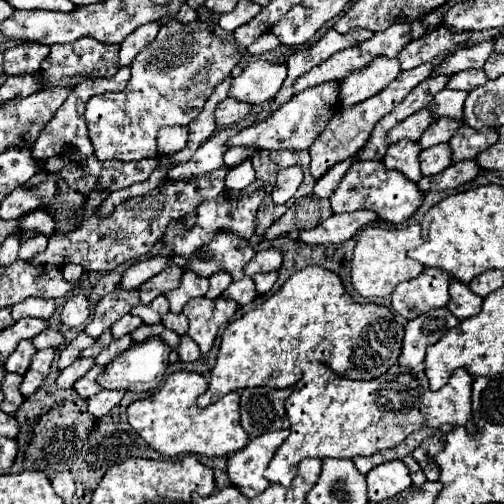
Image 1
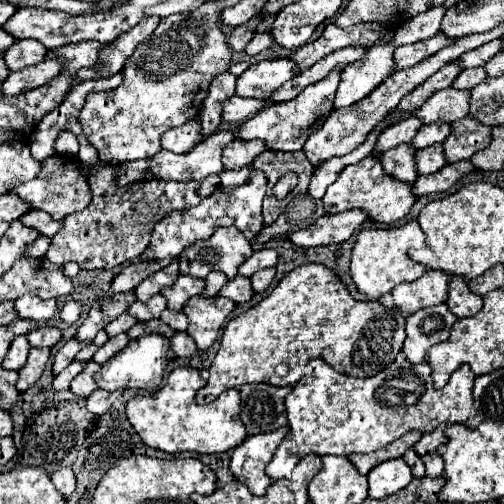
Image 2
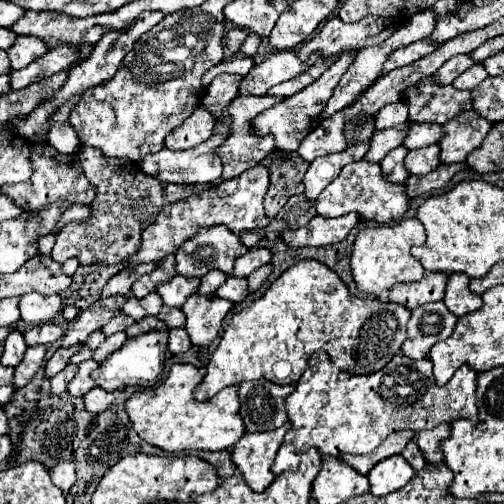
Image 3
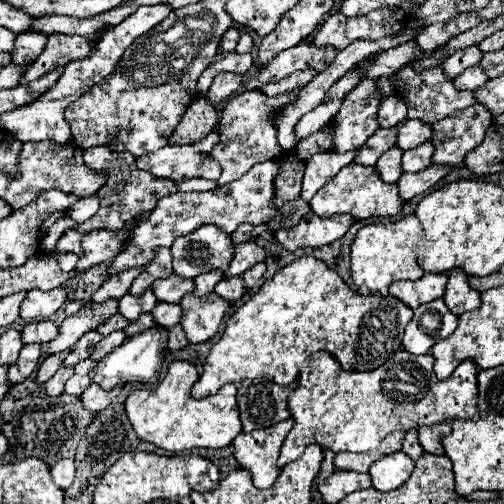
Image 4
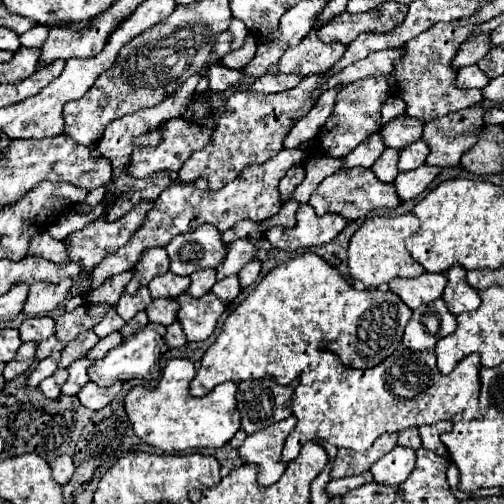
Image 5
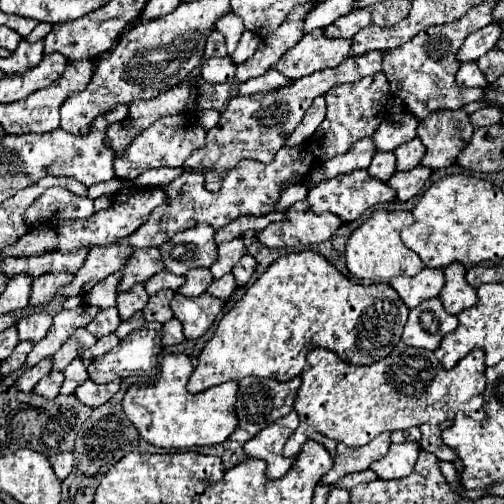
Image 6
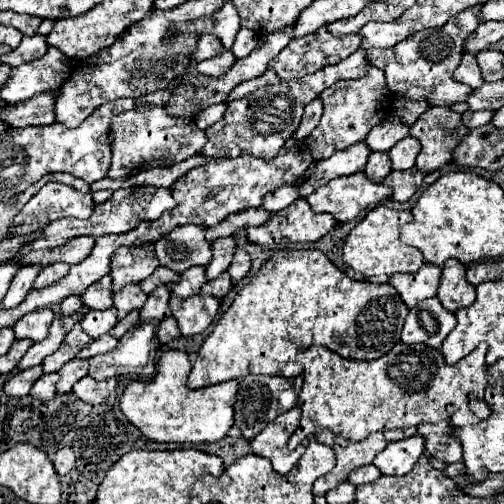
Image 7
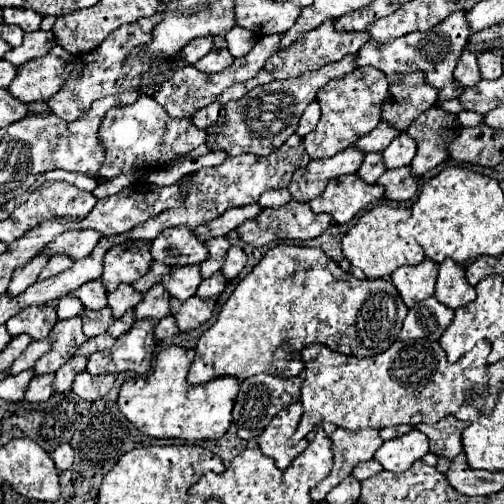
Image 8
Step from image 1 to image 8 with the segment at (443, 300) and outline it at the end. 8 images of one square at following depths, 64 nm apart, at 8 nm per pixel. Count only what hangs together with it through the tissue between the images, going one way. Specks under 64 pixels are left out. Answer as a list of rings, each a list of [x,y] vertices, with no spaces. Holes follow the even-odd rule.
[[[426,258],[412,268],[404,266],[392,272],[392,284],[396,286],[404,304],[410,308],[434,294],[436,276],[438,276],[438,264]]]

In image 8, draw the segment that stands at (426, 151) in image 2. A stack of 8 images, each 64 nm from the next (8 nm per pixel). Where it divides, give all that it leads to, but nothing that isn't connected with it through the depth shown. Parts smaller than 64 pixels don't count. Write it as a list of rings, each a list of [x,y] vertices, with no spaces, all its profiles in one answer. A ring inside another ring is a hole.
[[[406,132],[396,136],[396,140],[392,140],[392,144],[388,144],[388,148],[382,152],[386,168],[408,166],[414,154],[416,154],[416,142]]]

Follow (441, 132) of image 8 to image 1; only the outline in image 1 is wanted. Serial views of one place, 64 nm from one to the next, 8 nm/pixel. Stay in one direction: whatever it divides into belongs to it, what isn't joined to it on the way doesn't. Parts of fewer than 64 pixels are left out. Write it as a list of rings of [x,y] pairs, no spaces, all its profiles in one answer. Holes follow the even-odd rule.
[[[462,122],[462,126],[454,132],[452,140],[448,142],[450,148],[452,148],[452,160],[454,162],[472,160],[480,152],[490,148],[496,140],[498,140],[498,132],[496,130],[492,130],[492,128],[474,130],[474,128],[468,128],[468,124]]]

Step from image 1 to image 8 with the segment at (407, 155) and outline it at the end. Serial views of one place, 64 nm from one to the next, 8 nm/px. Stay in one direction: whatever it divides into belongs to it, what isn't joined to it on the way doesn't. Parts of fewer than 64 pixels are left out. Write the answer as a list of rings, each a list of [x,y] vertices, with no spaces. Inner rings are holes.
[[[366,154],[364,156],[364,164],[358,168],[358,176],[366,182],[366,184],[374,184],[382,174],[386,172],[384,164],[382,164],[382,156],[376,154]]]

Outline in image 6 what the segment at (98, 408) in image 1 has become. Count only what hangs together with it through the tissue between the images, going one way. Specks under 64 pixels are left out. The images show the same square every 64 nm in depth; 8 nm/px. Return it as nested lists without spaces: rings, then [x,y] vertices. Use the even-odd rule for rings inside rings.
[[[88,378],[84,384],[80,384],[76,388],[74,394],[78,396],[78,400],[82,404],[86,404],[90,408],[98,408],[98,406],[106,404],[112,398],[112,394],[118,392],[118,390],[120,390],[120,384],[118,382],[112,382],[112,384],[96,384],[96,382],[92,382]]]

